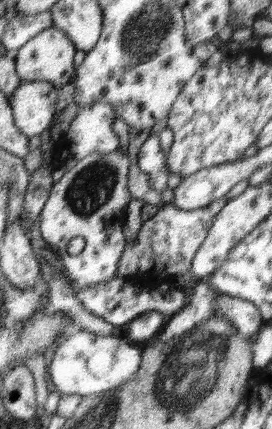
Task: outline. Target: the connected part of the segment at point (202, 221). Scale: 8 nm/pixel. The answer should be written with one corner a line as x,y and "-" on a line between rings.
223,197
207,207
183,210
175,206
162,206
154,216
142,222
141,229
134,241
129,241
123,252
122,266
118,278
138,282
143,289
155,289
158,285
171,283
175,277
190,274
194,256
206,240
214,216
227,204

